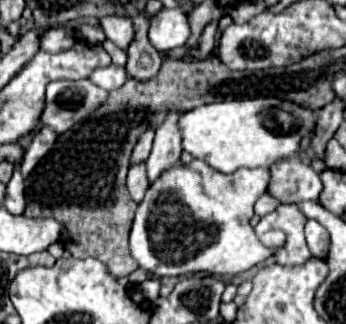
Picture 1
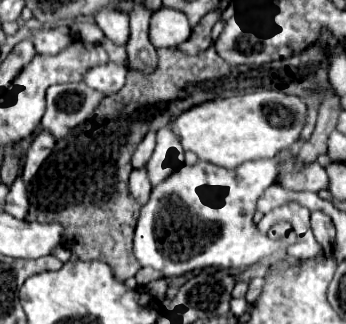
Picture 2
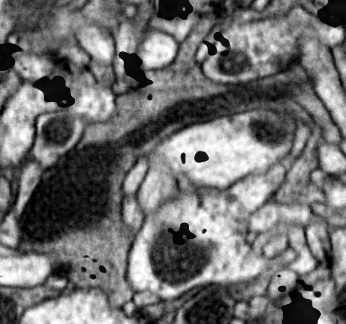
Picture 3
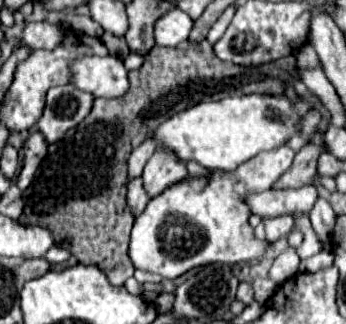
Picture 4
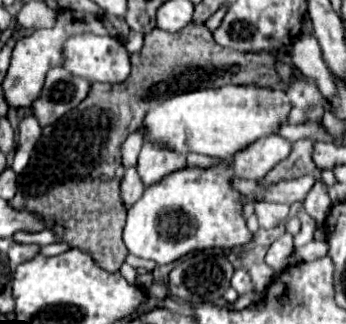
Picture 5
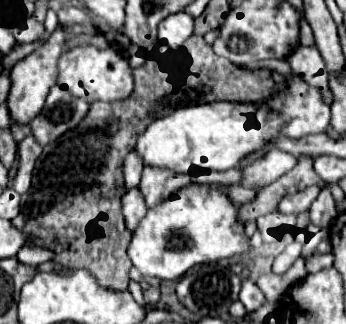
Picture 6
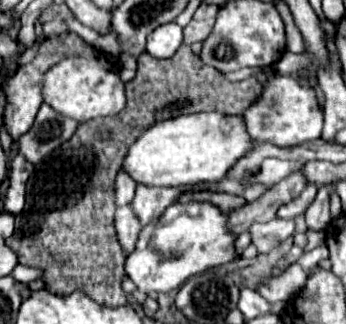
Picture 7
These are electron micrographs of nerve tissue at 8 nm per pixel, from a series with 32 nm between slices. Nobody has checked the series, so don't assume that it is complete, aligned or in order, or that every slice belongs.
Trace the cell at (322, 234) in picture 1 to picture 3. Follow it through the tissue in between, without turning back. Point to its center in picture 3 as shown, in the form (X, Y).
(318, 238)

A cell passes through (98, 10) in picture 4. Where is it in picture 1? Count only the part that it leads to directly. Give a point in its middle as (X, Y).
(120, 30)

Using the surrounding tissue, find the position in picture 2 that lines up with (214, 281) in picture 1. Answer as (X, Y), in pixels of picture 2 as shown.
(222, 277)

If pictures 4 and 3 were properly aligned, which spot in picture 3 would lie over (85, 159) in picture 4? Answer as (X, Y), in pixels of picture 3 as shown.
(78, 185)

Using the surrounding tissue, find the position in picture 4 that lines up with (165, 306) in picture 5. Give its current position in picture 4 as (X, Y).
(172, 321)

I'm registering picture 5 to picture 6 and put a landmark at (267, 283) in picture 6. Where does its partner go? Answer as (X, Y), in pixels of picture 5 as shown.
(261, 271)

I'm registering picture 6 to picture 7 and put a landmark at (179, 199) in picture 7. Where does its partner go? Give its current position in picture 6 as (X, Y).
(185, 188)

